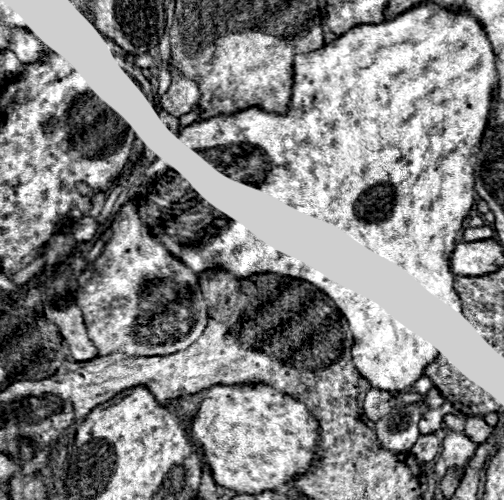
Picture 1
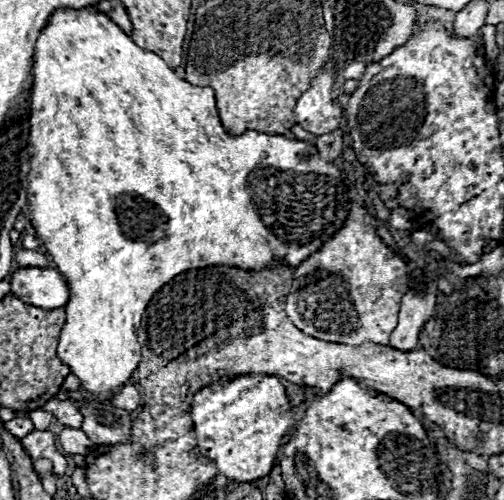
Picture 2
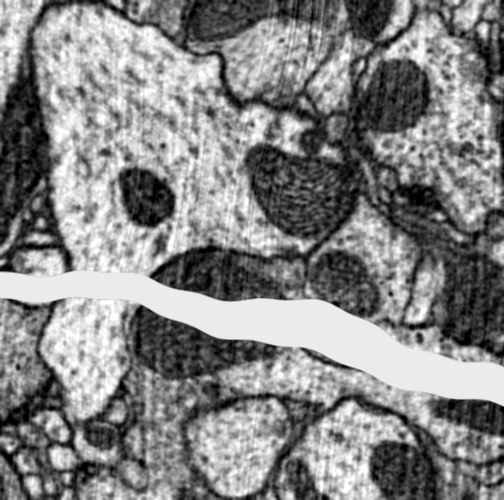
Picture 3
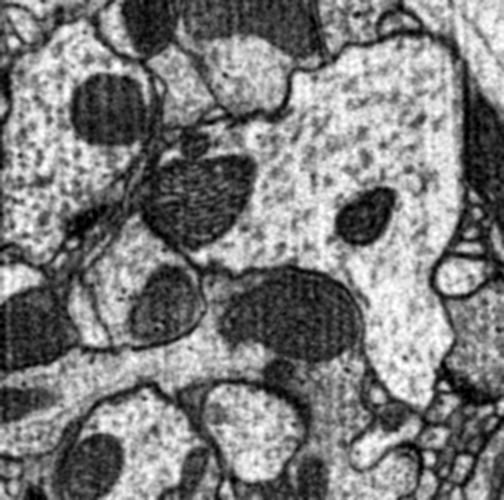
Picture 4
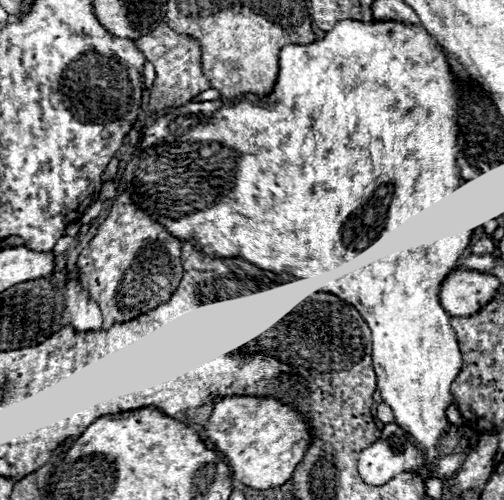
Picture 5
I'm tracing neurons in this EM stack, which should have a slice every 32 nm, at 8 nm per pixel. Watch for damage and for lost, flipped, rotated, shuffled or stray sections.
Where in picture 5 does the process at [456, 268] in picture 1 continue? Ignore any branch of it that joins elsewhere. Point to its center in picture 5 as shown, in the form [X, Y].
[462, 292]

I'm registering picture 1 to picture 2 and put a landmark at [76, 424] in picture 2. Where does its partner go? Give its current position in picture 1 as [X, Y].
[424, 430]

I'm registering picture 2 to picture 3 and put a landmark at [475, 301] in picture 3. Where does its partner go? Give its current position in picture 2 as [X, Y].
[466, 330]

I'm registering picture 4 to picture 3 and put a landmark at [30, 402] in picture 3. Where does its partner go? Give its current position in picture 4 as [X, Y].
[464, 386]

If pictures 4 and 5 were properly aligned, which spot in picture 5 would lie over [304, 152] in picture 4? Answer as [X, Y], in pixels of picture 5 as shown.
[300, 153]

